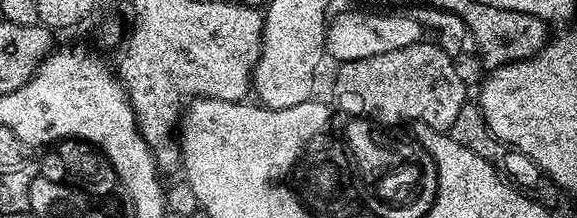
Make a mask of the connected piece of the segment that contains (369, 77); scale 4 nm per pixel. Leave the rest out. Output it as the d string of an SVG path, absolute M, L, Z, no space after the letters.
M422 41L419 43L412 43L407 45L403 49L395 49L395 53L379 53L379 57L367 57L366 59L360 59L354 63L343 63L340 64L336 69L337 76L333 79L333 99L332 102L335 104L337 102L337 107L341 111L346 111L349 115L361 115L365 111L365 107L369 111L381 111L384 109L388 103L401 103L401 111L405 115L410 115L410 120L413 121L423 121L431 129L436 131L448 132L449 127L455 121L455 116L459 114L459 109L463 109L463 105L467 101L467 95L465 95L465 83L463 80L462 72L456 71L453 68L454 56L448 55L433 41Z

